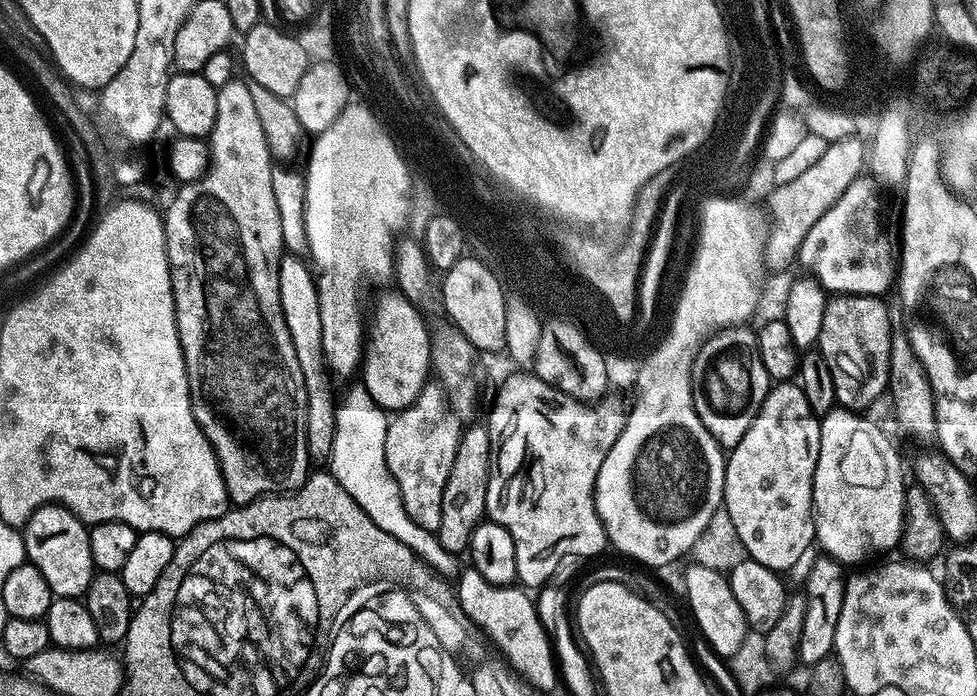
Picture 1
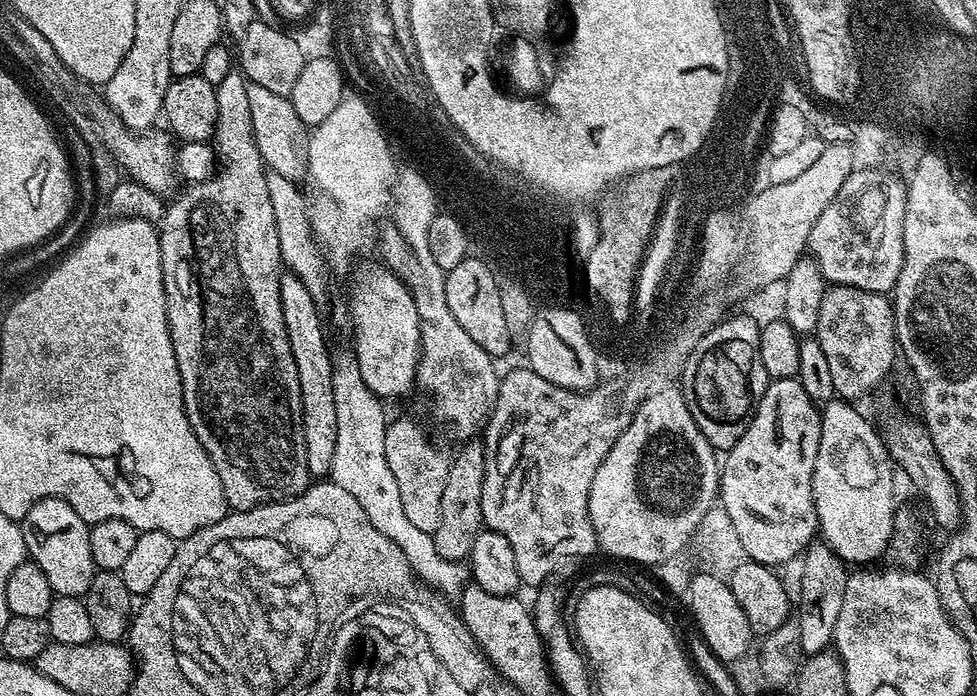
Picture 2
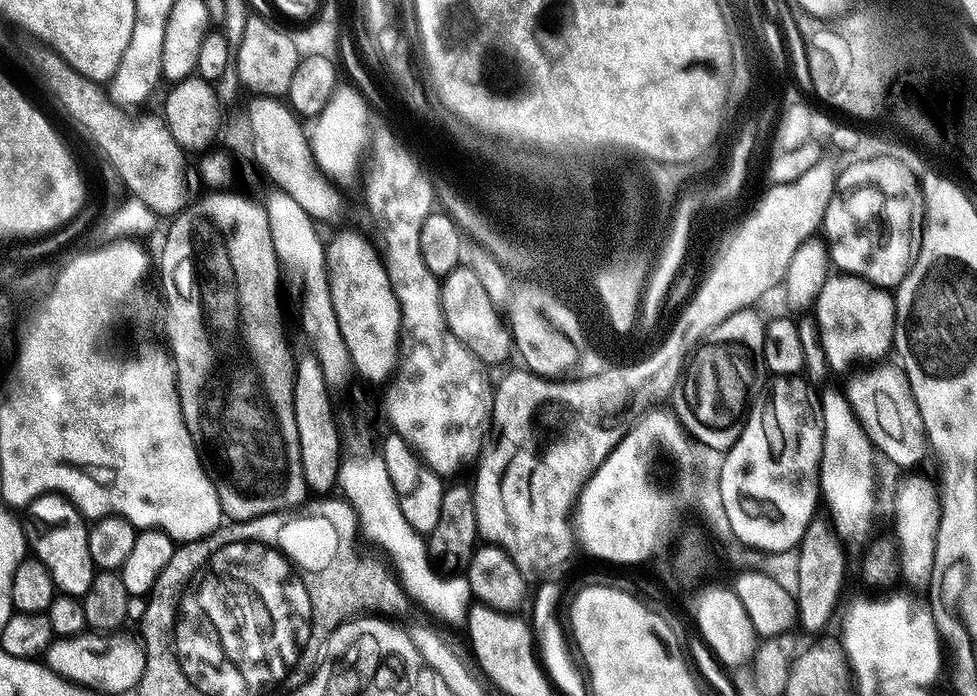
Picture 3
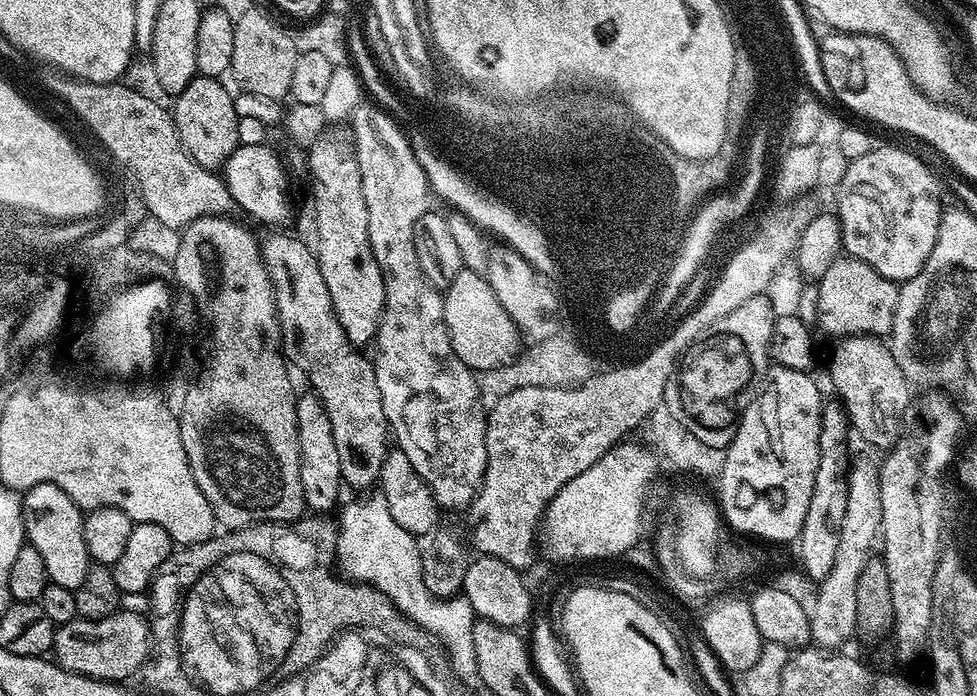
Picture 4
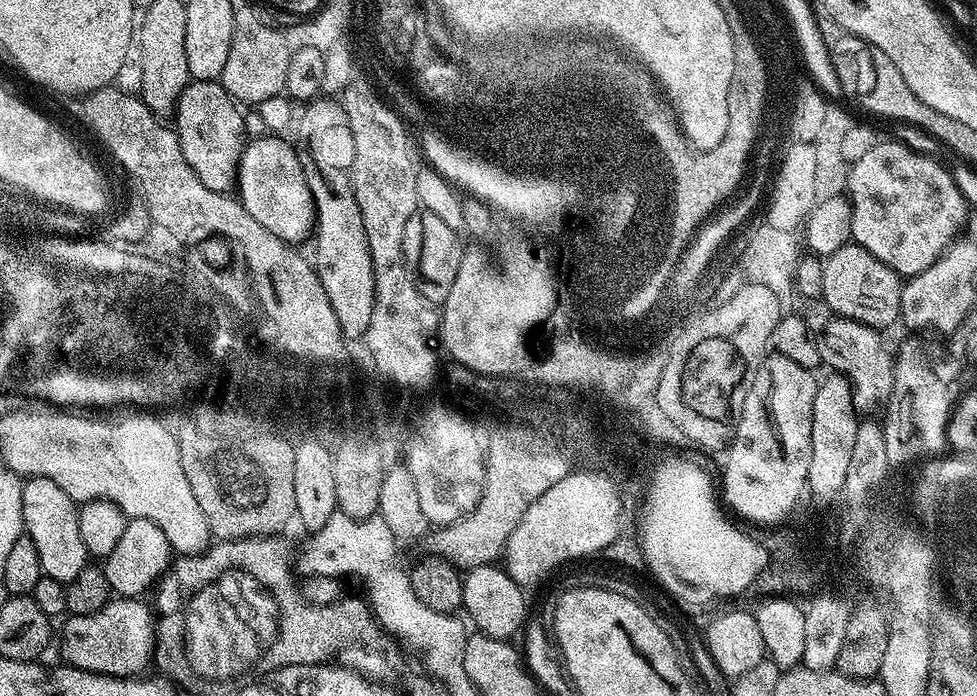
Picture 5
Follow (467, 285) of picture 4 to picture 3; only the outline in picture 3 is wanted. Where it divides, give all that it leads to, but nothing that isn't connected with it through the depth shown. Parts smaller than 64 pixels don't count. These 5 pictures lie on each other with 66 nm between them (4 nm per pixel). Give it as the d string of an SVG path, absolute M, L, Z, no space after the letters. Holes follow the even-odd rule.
M458 266L453 272L443 277L440 293L442 310L450 330L458 339L487 366L500 364L514 352L513 338L506 327L506 320L487 297L482 283L473 270Z

